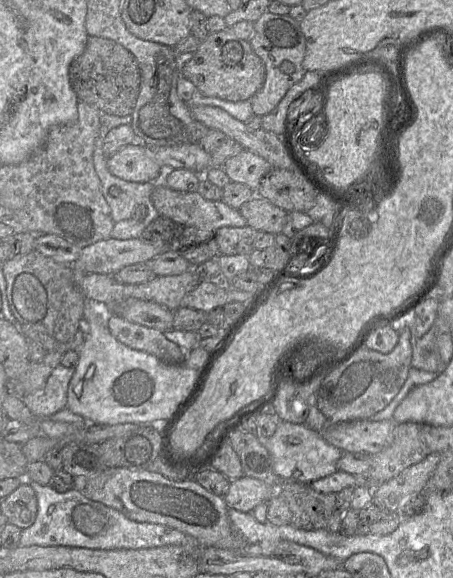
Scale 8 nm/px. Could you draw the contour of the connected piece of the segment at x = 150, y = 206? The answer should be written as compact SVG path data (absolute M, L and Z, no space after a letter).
M102 137L96 141L93 162L100 179L101 190L114 222L135 218L151 222L159 215L151 195L158 182L131 182L110 173L102 148Z

